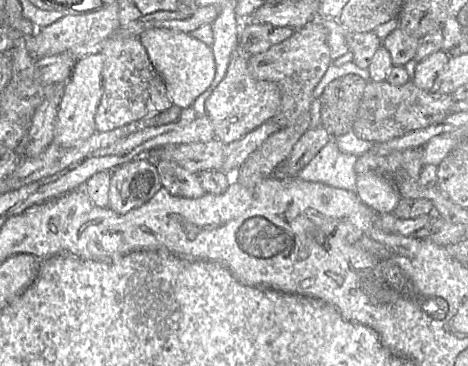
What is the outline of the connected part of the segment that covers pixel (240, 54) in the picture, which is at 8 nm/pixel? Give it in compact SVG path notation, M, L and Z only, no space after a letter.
M241 46L233 52L226 74L206 101L206 115L213 126L215 139L228 145L240 140L263 123L271 120L280 110L281 92L270 81L253 77L249 70L250 56Z

